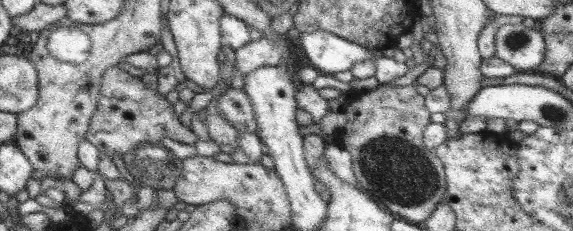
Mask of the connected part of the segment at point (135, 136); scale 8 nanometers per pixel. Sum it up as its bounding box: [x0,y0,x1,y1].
[87,65,198,158]

